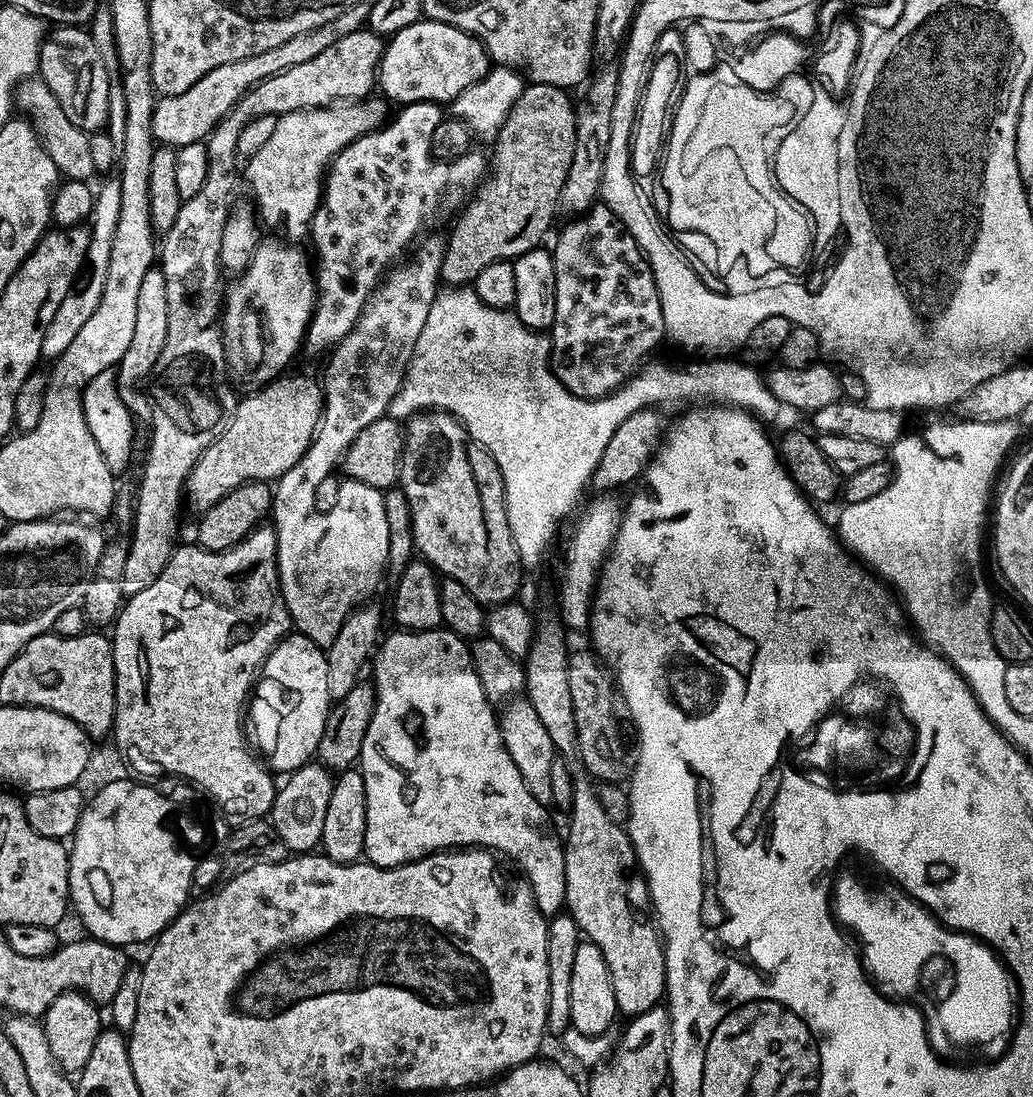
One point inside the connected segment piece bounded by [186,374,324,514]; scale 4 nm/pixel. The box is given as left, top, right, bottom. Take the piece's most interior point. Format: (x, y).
(269, 432)

